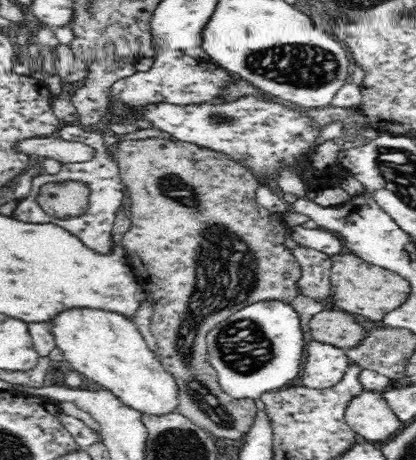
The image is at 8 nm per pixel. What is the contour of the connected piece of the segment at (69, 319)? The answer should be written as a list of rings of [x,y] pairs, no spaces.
[[[70,310],[58,316],[51,325],[56,347],[63,351],[71,367],[115,396],[128,409],[138,411],[141,417],[165,417],[179,413],[180,390],[173,375],[147,347],[137,325],[123,315]]]

